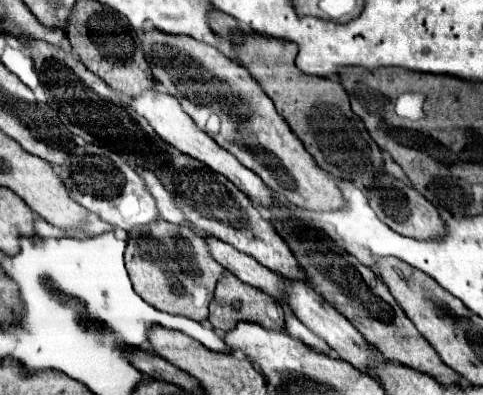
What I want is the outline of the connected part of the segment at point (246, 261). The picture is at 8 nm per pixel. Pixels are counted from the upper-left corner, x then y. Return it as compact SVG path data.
M206 237L206 245L212 253L212 257L230 273L234 273L236 277L240 277L244 283L258 287L262 291L266 291L268 295L272 295L278 303L282 301L282 285L280 285L280 277L270 271L268 267L260 265L254 257L236 251L232 245L214 239L214 237Z

